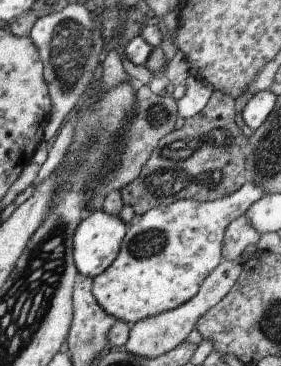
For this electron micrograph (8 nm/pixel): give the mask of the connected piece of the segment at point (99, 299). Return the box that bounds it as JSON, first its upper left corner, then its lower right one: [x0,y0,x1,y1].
[91,179,265,325]

